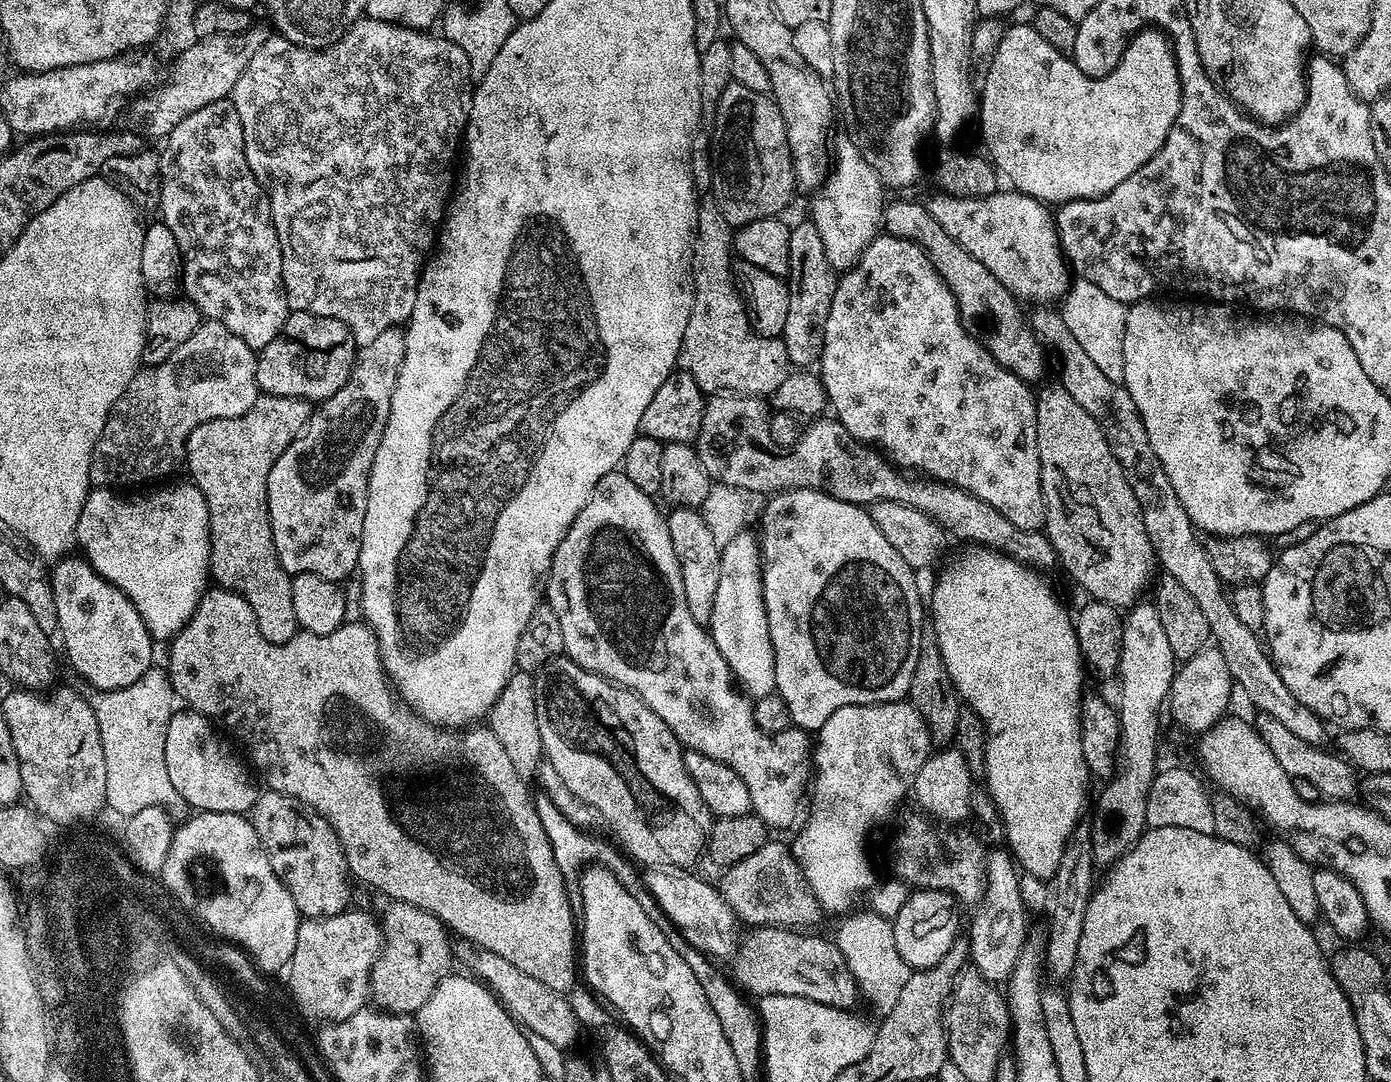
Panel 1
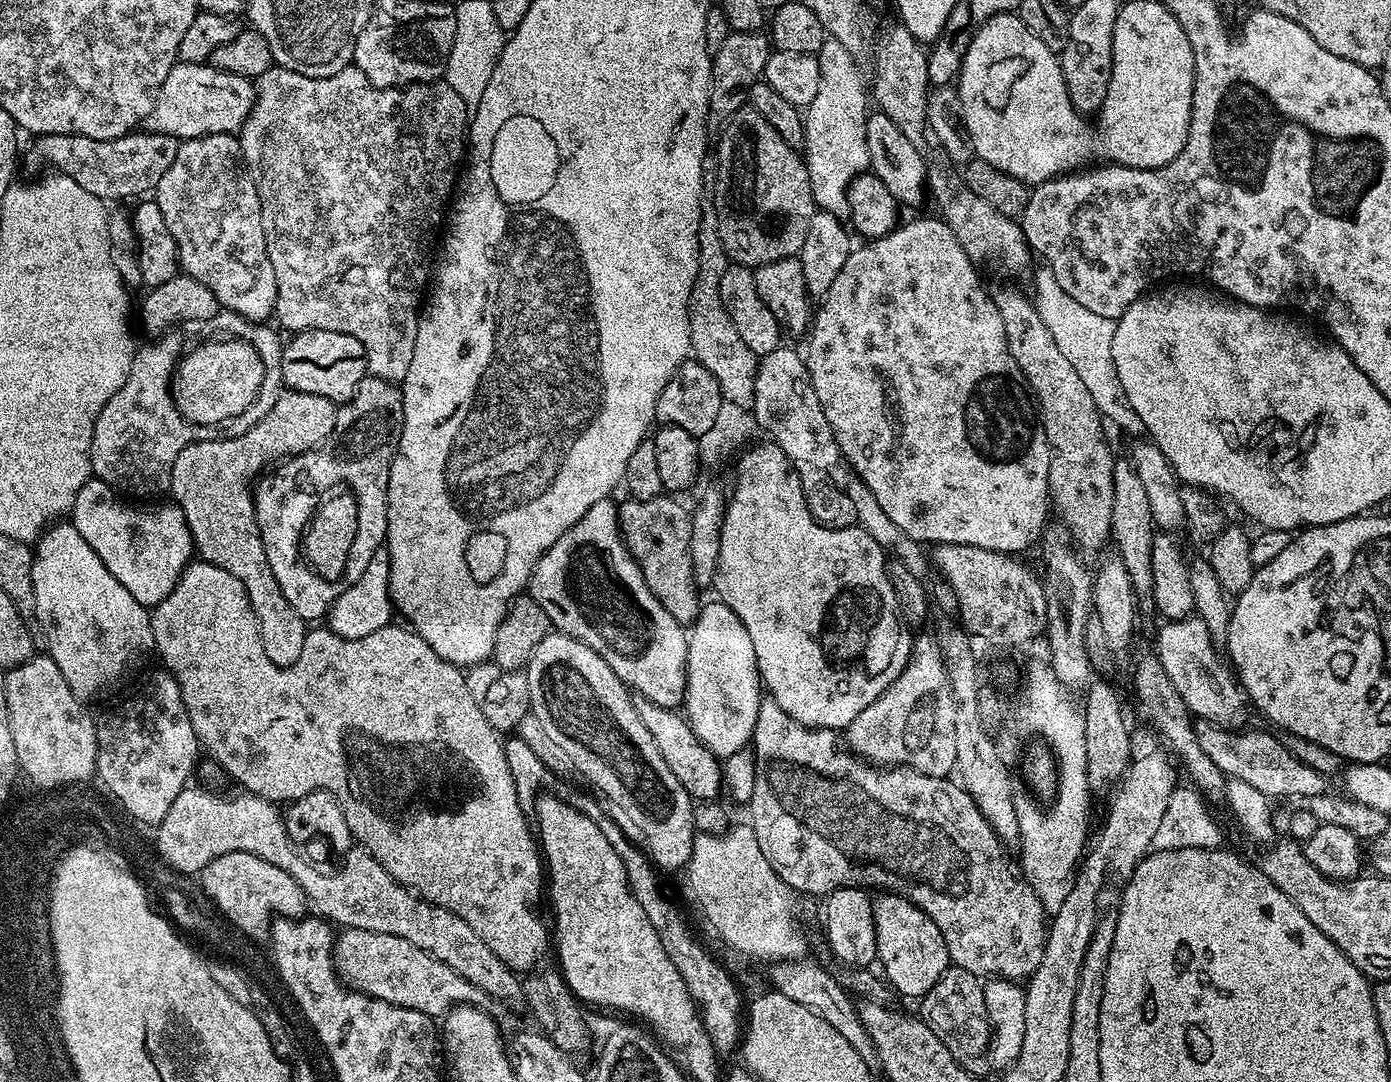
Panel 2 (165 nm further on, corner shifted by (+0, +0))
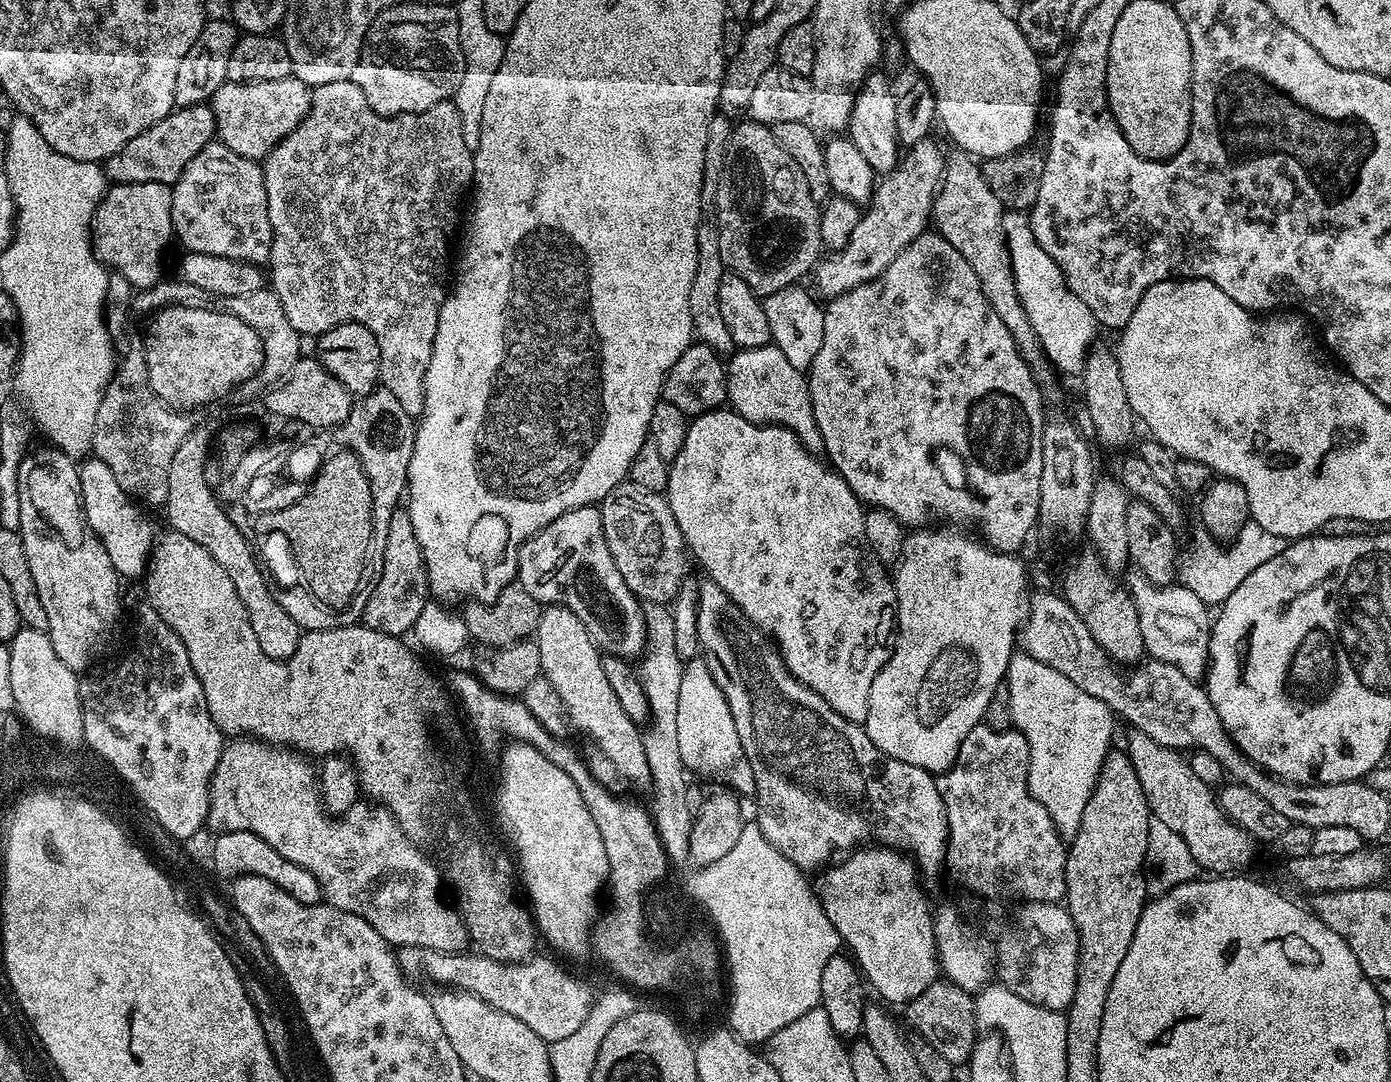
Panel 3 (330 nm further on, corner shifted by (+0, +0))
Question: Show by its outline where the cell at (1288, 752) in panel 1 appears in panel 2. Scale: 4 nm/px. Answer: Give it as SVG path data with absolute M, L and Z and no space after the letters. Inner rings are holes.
M1193 614L1186 620L1169 620L1161 625L1160 633L1156 636L1154 654L1162 662L1166 678L1174 682L1174 690L1182 694L1182 702L1186 702L1189 712L1193 717L1216 724L1220 728L1243 729L1244 719L1249 712L1246 697L1234 679L1233 671L1226 667L1222 656L1220 661L1220 656L1216 653L1218 644L1212 640L1206 623Z

